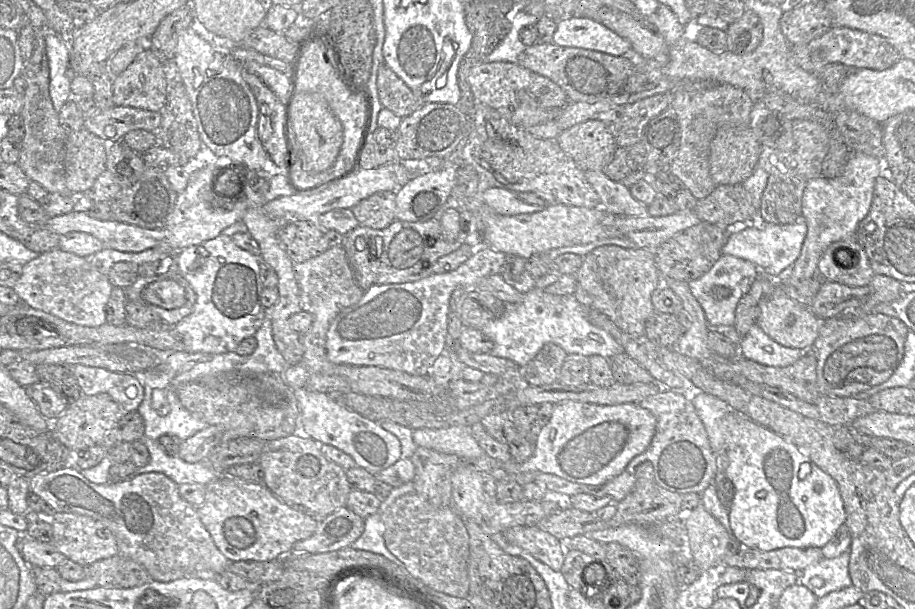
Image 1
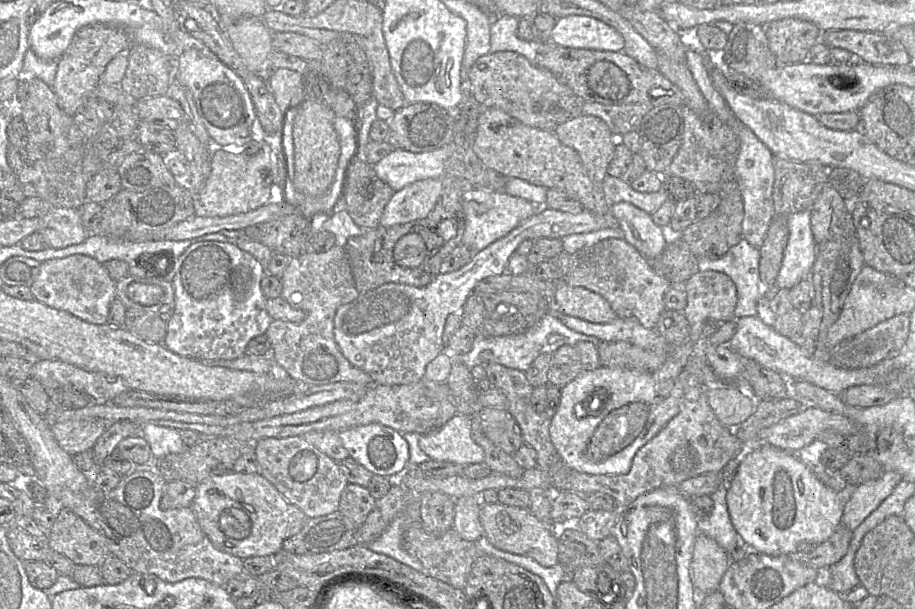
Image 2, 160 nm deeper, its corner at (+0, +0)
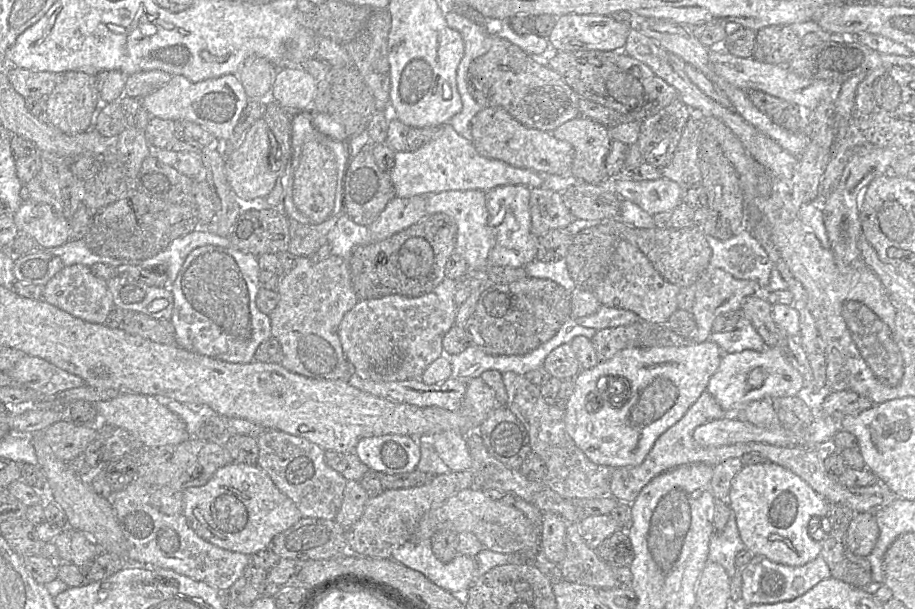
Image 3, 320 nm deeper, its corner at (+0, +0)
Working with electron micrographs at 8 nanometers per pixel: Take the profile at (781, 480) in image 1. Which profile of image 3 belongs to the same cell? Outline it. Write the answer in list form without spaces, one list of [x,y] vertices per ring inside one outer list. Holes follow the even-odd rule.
[[[772,462],[743,466],[743,468],[732,480],[730,491],[728,494],[728,505],[735,514],[737,527],[739,529],[740,536],[745,545],[745,548],[752,552],[754,556],[763,556],[772,562],[787,566],[803,566],[820,555],[823,541],[821,538],[822,536],[818,535],[813,528],[817,522],[824,521],[824,518],[828,516],[831,509],[831,503],[829,503],[820,494],[818,494],[805,480],[803,480],[801,477],[799,477],[789,469]]]

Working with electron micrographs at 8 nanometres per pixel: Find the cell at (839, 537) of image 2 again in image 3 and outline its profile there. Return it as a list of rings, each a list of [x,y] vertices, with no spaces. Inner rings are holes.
[[[873,512],[856,514],[846,535],[849,550],[855,555],[867,557],[876,545],[879,527]]]

